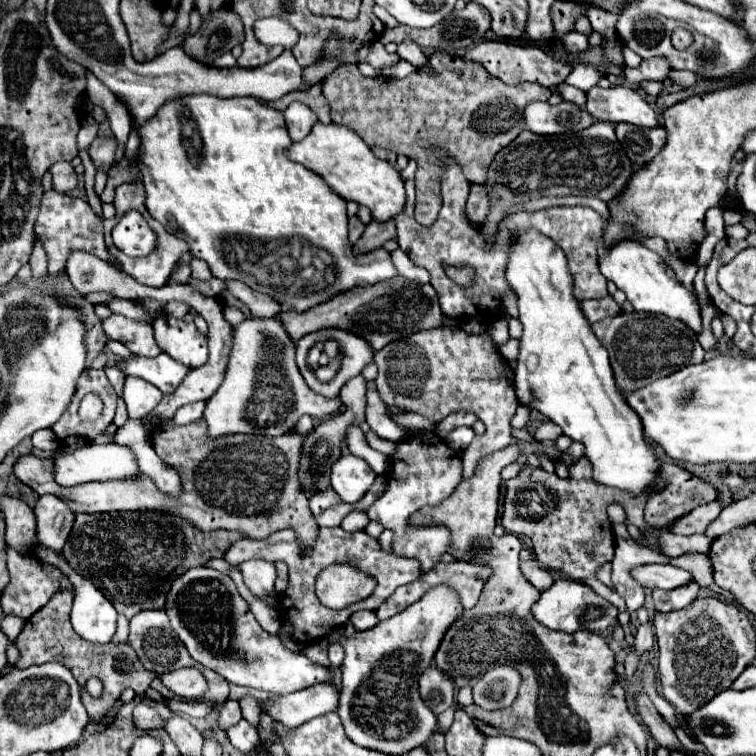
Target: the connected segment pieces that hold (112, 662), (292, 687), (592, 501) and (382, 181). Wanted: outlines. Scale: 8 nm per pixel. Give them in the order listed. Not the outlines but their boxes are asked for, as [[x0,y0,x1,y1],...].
[[15,590,153,718],[163,566,331,694],[501,456,647,612],[285,122,405,222]]

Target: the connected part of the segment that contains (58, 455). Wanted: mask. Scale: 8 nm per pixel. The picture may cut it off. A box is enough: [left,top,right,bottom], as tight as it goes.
[53,442,141,486]

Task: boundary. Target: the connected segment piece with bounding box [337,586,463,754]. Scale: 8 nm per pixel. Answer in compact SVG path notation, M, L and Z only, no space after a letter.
M435 586L419 602L389 620L383 620L353 638L341 638L339 644L345 648L345 660L341 664L343 686L337 714L347 736L355 744L385 754L403 754L429 740L437 726L437 718L421 702L417 680L431 664L445 630L461 612L463 606L453 590Z

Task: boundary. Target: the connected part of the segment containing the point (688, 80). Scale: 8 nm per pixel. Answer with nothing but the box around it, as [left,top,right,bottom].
[667,69,697,88]

